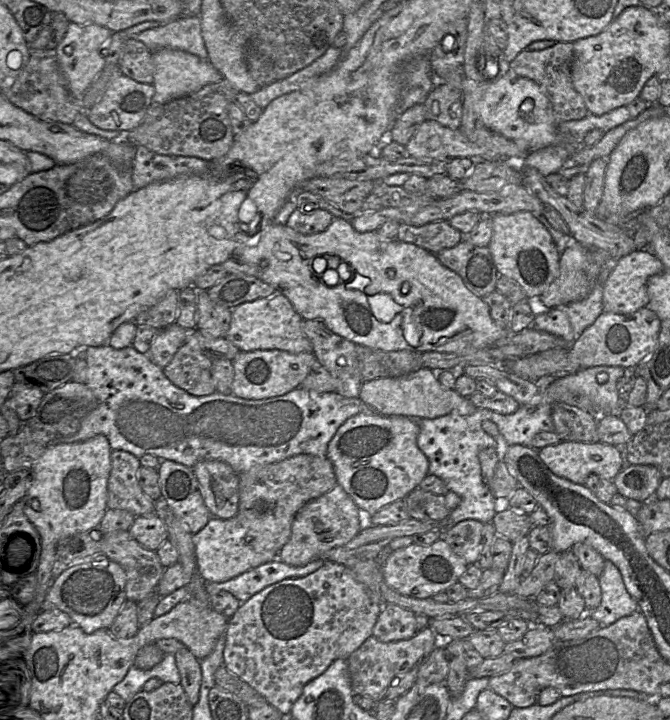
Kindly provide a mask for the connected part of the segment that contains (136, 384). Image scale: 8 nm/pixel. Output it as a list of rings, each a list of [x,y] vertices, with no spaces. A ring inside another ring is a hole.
[[[105,344],[86,350],[86,385],[96,396],[98,406],[81,420],[76,434],[59,437],[49,445],[83,442],[103,434],[112,450],[124,450],[139,458],[152,454],[161,460],[172,460],[188,467],[204,460],[218,460],[228,463],[237,474],[241,474],[253,466],[276,463],[298,454],[325,457],[330,440],[349,417],[360,412],[375,412],[359,397],[347,398],[336,392],[317,392],[301,387],[281,396],[260,400],[218,391],[206,396],[194,396],[175,386],[164,370],[150,359],[149,353],[140,353],[133,345],[115,349]]]

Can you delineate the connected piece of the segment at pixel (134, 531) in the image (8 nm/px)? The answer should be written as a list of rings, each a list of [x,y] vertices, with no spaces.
[[[155,513],[136,516],[129,532],[141,545],[153,551],[169,538],[167,526]]]

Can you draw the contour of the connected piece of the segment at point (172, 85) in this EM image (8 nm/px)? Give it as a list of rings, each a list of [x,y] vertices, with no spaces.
[[[162,48],[154,51],[153,63],[155,104],[165,104],[223,80],[209,60],[180,50]]]

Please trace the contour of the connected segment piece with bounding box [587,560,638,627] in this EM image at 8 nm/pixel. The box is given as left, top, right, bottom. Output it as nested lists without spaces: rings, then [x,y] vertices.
[[[610,560],[605,561],[599,582],[602,592],[601,603],[587,614],[595,619],[601,627],[607,627],[638,609],[637,601],[625,587],[620,570]]]

